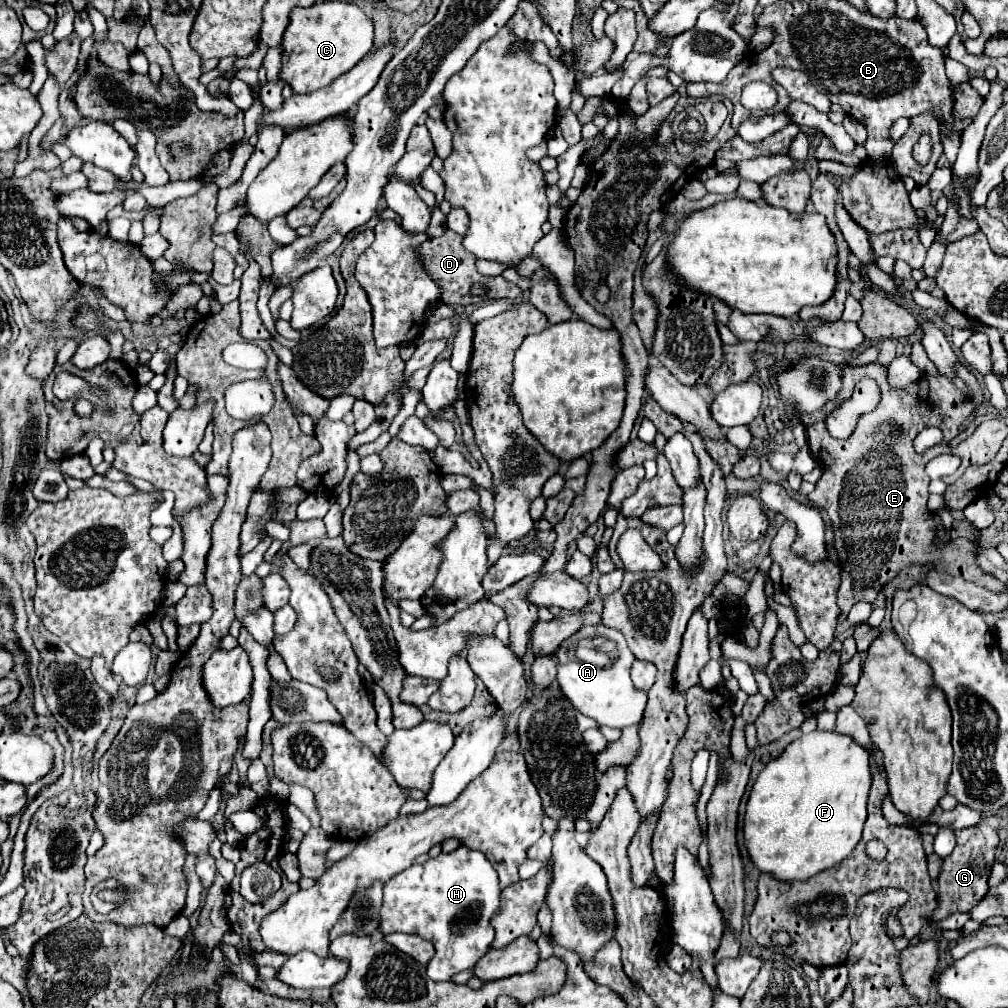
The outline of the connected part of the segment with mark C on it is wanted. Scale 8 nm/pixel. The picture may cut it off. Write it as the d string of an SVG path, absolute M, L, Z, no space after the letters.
M322 1L312 7L294 7L282 39L284 55L280 77L294 93L312 93L352 69L372 49L372 43L372 19L354 3Z

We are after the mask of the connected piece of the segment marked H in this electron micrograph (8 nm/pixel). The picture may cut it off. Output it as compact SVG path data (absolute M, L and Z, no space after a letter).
M458 847L452 853L440 853L436 859L428 859L424 865L408 867L384 885L378 933L412 933L432 941L436 947L436 955L434 961L428 963L428 977L434 981L450 981L454 973L472 969L476 961L490 949L490 943L494 941L494 927L490 927L490 919L498 911L498 907L500 887L494 867L480 851Z

